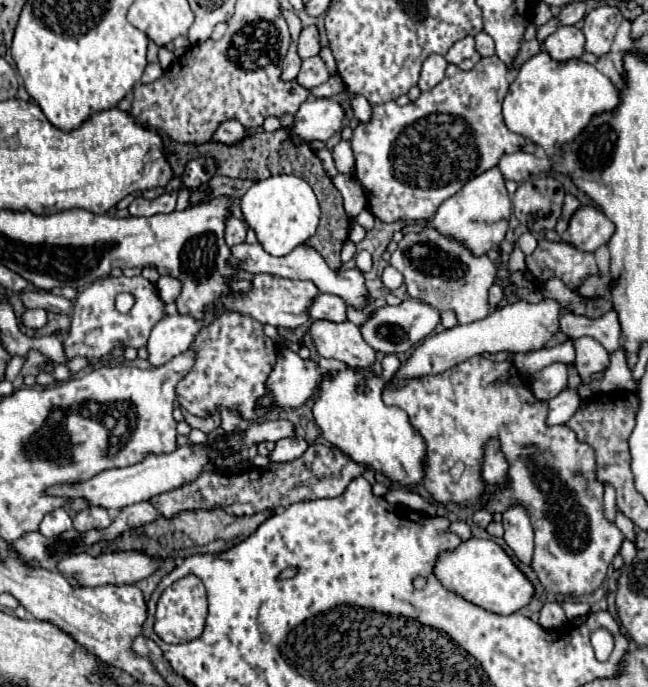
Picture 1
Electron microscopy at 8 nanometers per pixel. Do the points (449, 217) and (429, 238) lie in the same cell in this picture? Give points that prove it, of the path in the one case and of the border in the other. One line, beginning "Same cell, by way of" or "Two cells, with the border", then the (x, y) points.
Two cells, with the border (413, 232), (420, 233), (423, 229), (433, 228), (439, 231), (443, 237), (462, 244)

